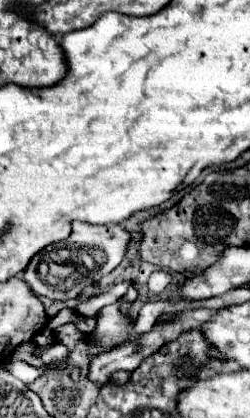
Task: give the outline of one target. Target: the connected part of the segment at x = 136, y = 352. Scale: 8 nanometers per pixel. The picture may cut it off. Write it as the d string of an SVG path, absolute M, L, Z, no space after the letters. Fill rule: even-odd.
M191 309L191 311L185 311L185 313L177 315L175 319L171 319L169 323L151 329L149 333L143 335L143 339L139 339L139 341L129 341L129 343L125 343L125 345L113 347L113 349L109 349L109 351L97 355L97 357L91 361L91 367L89 367L89 379L91 379L93 383L97 383L97 385L105 385L105 383L109 383L111 375L117 373L117 371L123 371L123 369L125 369L125 371L135 371L135 369L139 367L139 363L141 363L145 357L149 357L159 345L163 345L165 341L173 341L179 333L189 331L191 327L201 327L201 325L203 325L205 321L209 321L215 313L217 313L215 309Z

